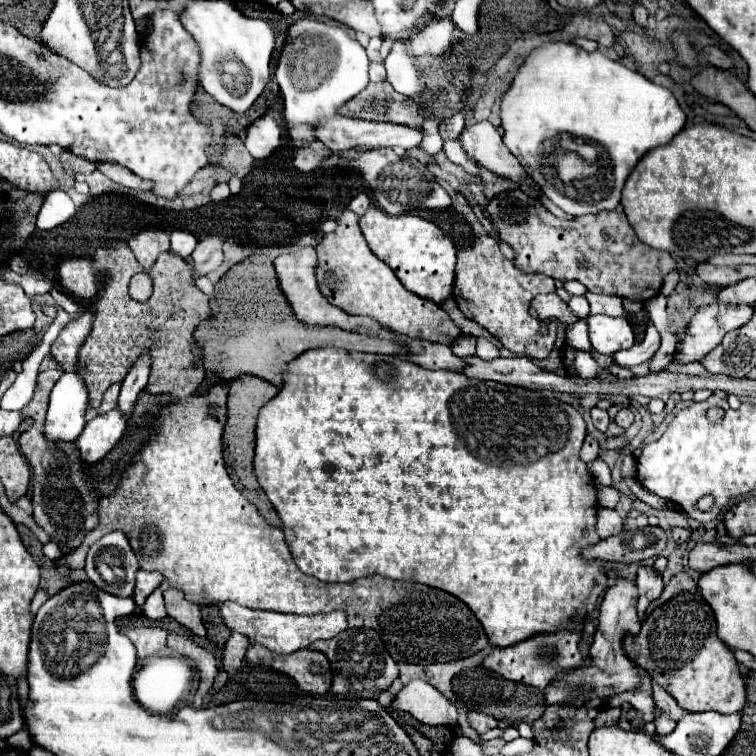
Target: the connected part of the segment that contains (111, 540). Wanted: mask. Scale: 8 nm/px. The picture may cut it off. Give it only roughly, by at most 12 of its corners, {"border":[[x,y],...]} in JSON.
{"border":[[122,532],[86,556],[92,584],[132,596],[138,560]]}

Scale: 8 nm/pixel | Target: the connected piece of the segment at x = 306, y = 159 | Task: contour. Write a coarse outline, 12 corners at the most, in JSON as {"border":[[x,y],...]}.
{"border":[[316,140],[296,149],[294,168],[310,172],[332,154]]}

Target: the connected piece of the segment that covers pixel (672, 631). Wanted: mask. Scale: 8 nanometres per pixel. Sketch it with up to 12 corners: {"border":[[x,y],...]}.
{"border":[[700,594],[656,608],[624,654],[686,712],[738,714],[744,680]]}

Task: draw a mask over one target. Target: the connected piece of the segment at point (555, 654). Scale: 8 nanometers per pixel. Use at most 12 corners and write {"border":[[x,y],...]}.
{"border":[[580,632],[494,648],[482,666],[544,690],[584,660]]}

